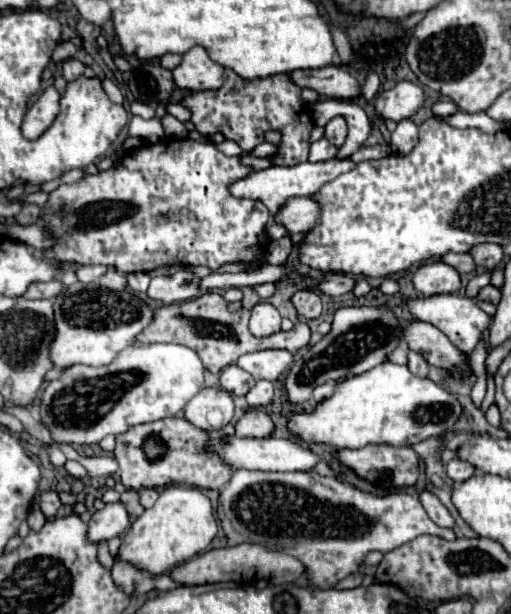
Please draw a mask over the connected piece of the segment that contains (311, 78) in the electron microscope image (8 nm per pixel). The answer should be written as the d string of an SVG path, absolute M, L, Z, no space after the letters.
M325 66L317 70L295 70L291 72L291 80L299 88L311 88L325 98L355 100L361 96L361 86L357 78L337 66Z

